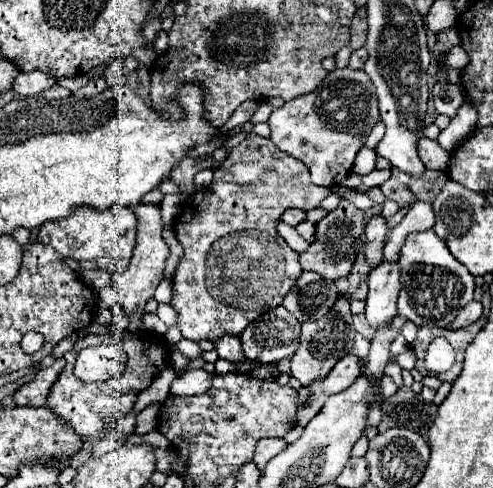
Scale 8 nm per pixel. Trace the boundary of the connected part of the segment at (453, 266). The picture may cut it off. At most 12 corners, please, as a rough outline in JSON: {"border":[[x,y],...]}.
{"border":[[432,232],[400,252],[398,314],[446,328],[474,276]]}

